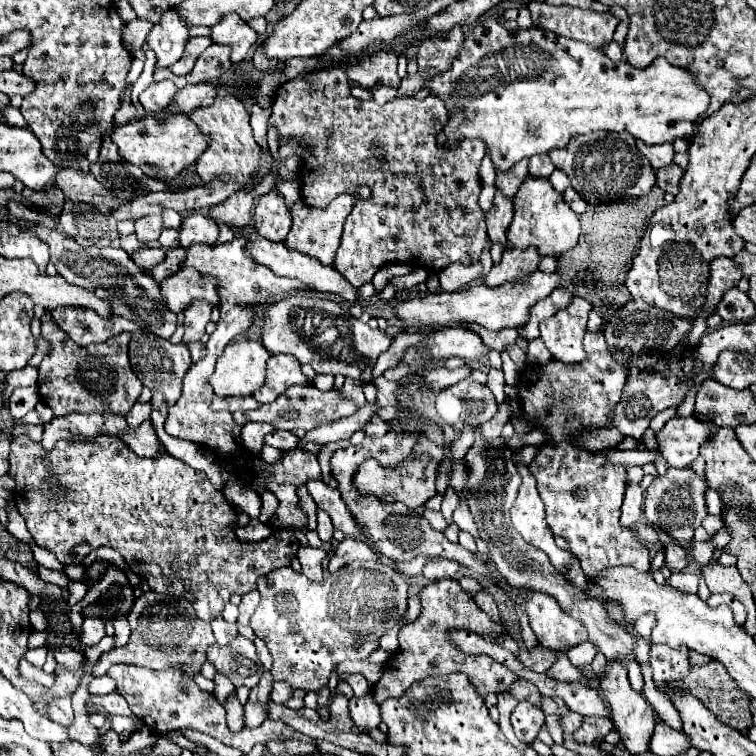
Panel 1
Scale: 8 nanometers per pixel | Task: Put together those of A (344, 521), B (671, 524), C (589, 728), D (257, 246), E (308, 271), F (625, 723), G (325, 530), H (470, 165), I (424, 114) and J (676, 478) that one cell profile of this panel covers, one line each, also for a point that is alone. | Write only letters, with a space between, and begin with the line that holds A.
A
B J
C
D E
F
G
H I

